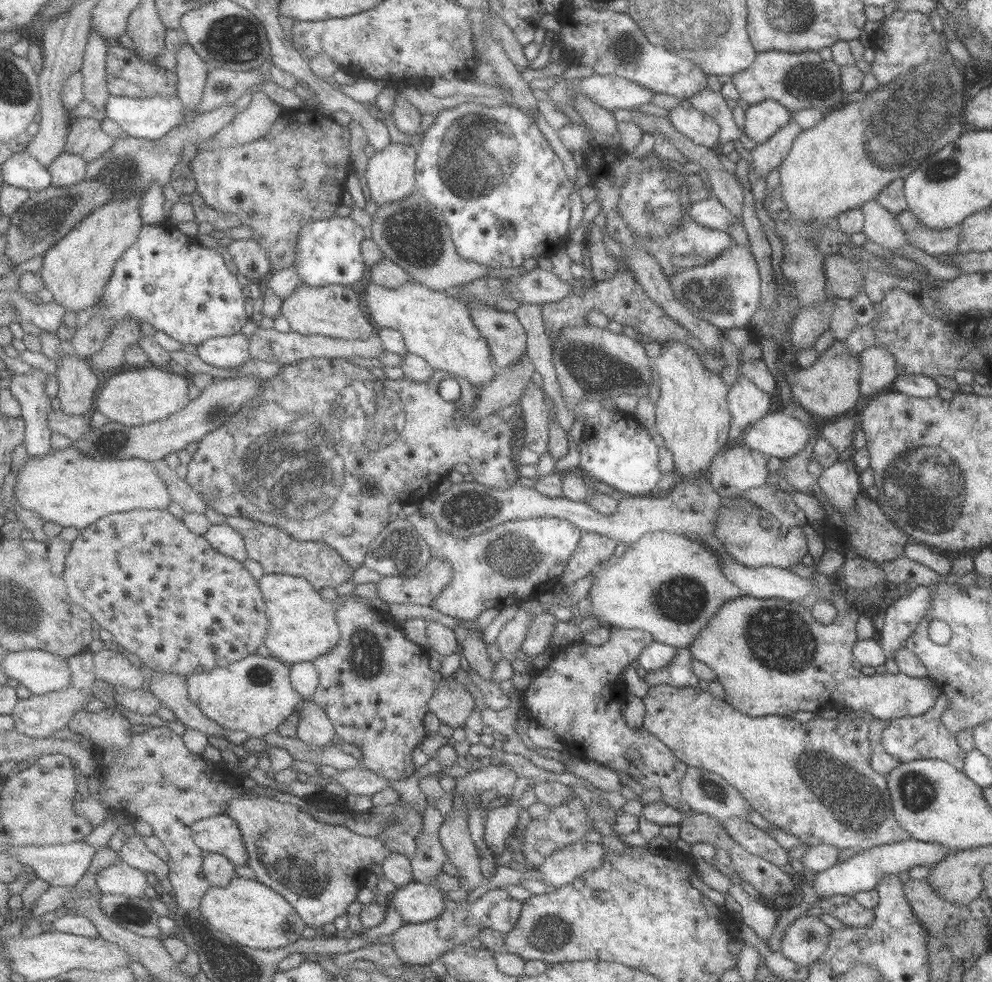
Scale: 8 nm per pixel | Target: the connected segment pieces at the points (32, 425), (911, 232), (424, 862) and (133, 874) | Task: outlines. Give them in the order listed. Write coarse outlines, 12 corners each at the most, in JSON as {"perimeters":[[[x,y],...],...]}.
{"perimeters":[[[47,372],[15,374],[28,456],[52,448]],[[909,209],[897,216],[908,245],[933,257],[949,255],[961,224],[937,230]],[[435,801],[424,812],[414,880],[439,884],[448,863],[440,839],[445,816]],[[127,862],[97,874],[107,894],[145,897],[147,874]]]}

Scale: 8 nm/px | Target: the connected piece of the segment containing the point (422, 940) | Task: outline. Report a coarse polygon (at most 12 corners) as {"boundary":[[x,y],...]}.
{"boundary":[[506,889],[473,903],[449,892],[440,917],[406,923],[391,950],[406,965],[429,965],[485,929],[507,934],[524,901]]}

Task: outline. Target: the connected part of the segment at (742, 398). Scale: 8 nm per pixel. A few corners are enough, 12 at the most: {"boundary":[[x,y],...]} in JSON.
{"boundary":[[738,374],[726,397],[728,440],[769,410],[769,396]]}

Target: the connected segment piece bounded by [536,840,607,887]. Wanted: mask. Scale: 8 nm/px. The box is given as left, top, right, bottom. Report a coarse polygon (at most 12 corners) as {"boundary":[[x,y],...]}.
{"boundary":[[581,840],[560,848],[536,869],[556,887],[597,871],[606,851]]}

